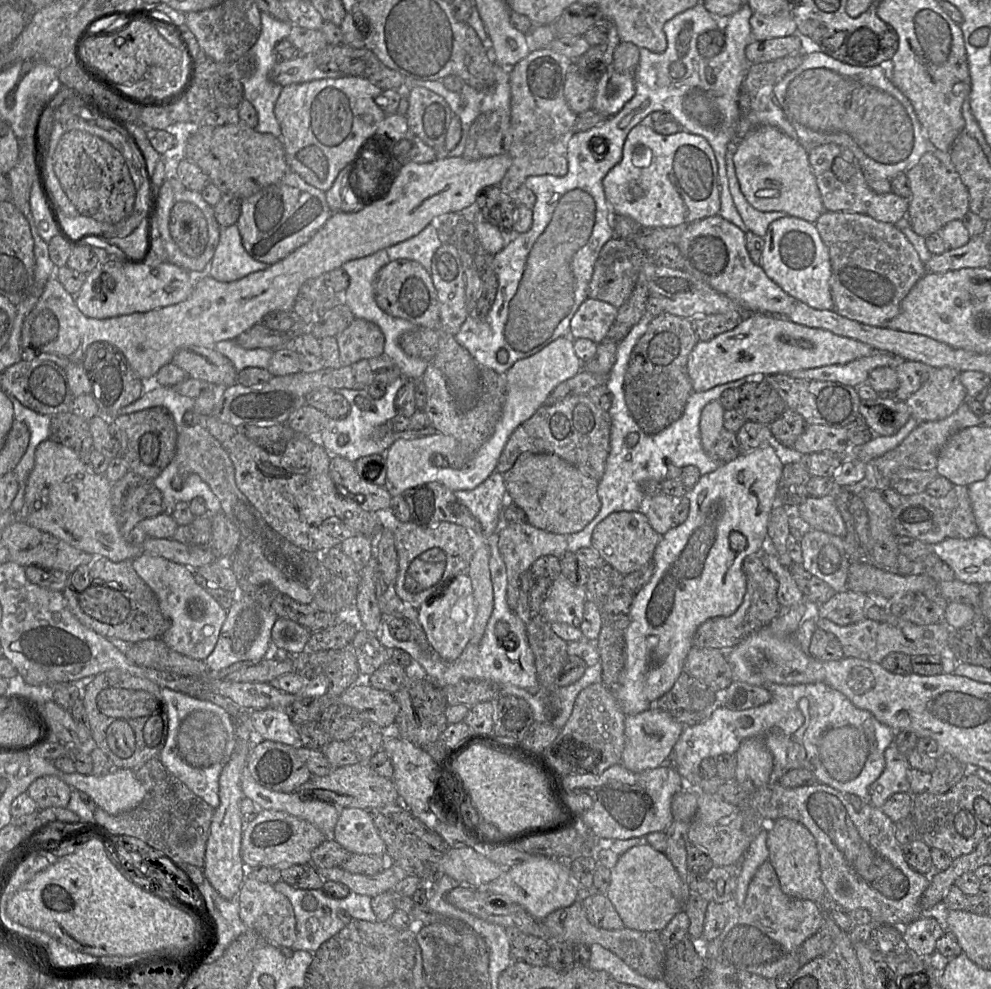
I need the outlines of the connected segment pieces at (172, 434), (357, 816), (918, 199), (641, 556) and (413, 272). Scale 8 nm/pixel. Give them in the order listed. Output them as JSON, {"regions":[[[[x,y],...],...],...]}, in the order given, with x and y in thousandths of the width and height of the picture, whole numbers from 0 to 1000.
{"regions":[[[[155,411],[130,419],[117,420],[110,424],[110,438],[120,450],[120,461],[128,468],[131,476],[149,485],[154,485],[172,469],[177,462],[179,433],[170,413]]],[[[343,818],[334,847],[353,863],[390,866],[390,854],[368,818]]],[[[938,150],[913,174],[919,191],[914,219],[917,230],[924,237],[934,240],[947,235],[956,225],[971,222],[978,213],[977,192],[964,172],[958,154]]],[[[649,516],[626,517],[616,520],[602,530],[597,539],[596,553],[610,569],[632,581],[658,568],[666,544],[667,541],[658,534]]],[[[397,263],[386,269],[376,284],[377,301],[391,317],[409,323],[423,331],[443,333],[444,307],[434,276],[421,264]]]]}

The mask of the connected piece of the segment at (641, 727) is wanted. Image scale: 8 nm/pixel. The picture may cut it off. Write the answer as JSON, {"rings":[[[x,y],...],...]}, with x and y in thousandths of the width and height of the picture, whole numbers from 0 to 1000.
{"rings":[[[661,715],[641,723],[632,723],[630,733],[631,751],[627,772],[638,781],[648,781],[673,772],[689,737],[690,734],[680,727],[679,721]]]}

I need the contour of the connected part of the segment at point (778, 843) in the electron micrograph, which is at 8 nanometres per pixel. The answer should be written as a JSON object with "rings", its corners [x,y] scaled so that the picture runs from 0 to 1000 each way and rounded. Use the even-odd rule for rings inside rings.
{"rings":[[[786,827],[775,834],[775,872],[782,880],[790,903],[828,913],[832,909],[832,897],[828,891],[826,863],[819,843],[809,833],[795,827]]]}

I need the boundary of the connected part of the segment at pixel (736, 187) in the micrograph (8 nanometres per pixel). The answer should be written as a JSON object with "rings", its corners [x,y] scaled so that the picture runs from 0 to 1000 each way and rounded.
{"rings":[[[743,133],[742,140],[735,146],[734,154],[733,154],[733,173],[734,173],[734,179],[735,179],[735,185],[736,185],[736,192],[737,192],[741,207],[746,217],[748,218],[754,233],[770,241],[776,228],[781,222],[793,218],[793,216],[791,214],[784,214],[784,213],[779,213],[779,214],[765,213],[762,210],[760,210],[752,201],[751,197],[748,194],[747,187],[742,174],[741,165],[740,165],[740,158],[744,152],[745,146],[746,146],[746,138],[744,138],[744,133]]]}

